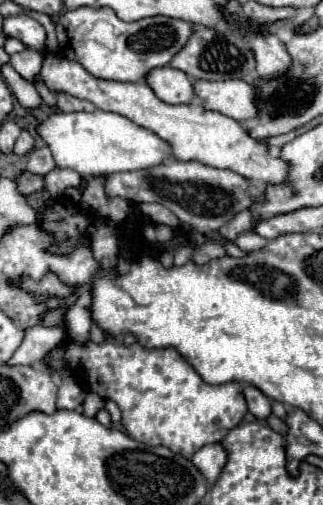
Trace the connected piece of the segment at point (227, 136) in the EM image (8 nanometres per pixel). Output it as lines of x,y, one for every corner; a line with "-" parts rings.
47,54
41,72
35,80
41,80
47,84
47,88
53,94
67,92
75,98
83,98
93,102
99,110
117,112
131,122
135,122
141,128
151,130
155,136
159,136
163,142
171,146
171,156
181,162
201,162
205,166
213,168
227,168
233,170
253,182
259,184
283,184
287,180
291,164
285,162
279,156
269,154
267,142
261,142
253,138
241,122
227,118
219,112
205,110
203,106
189,106
189,104
165,104
155,96
151,86
147,82
113,82
113,80
101,80
89,74
79,62
61,58
57,54

